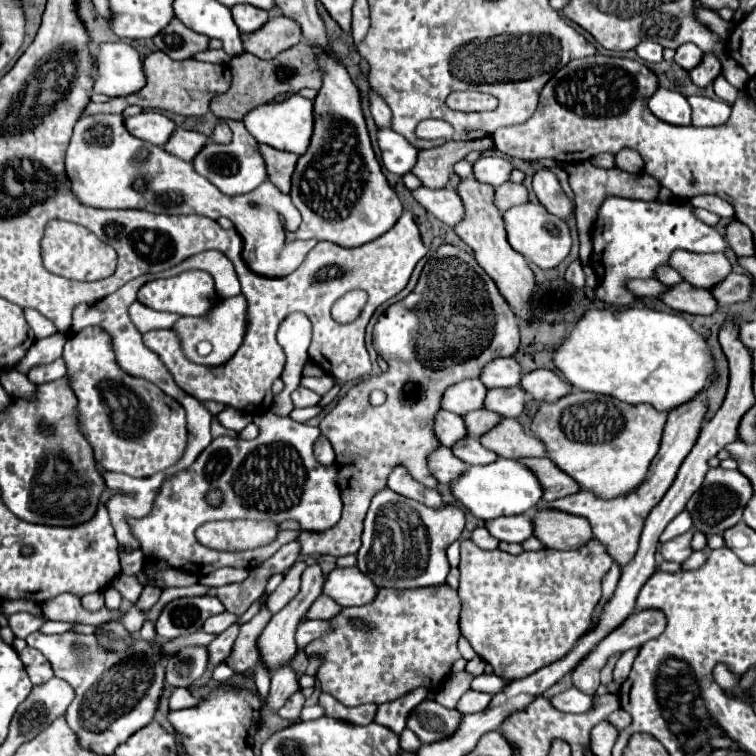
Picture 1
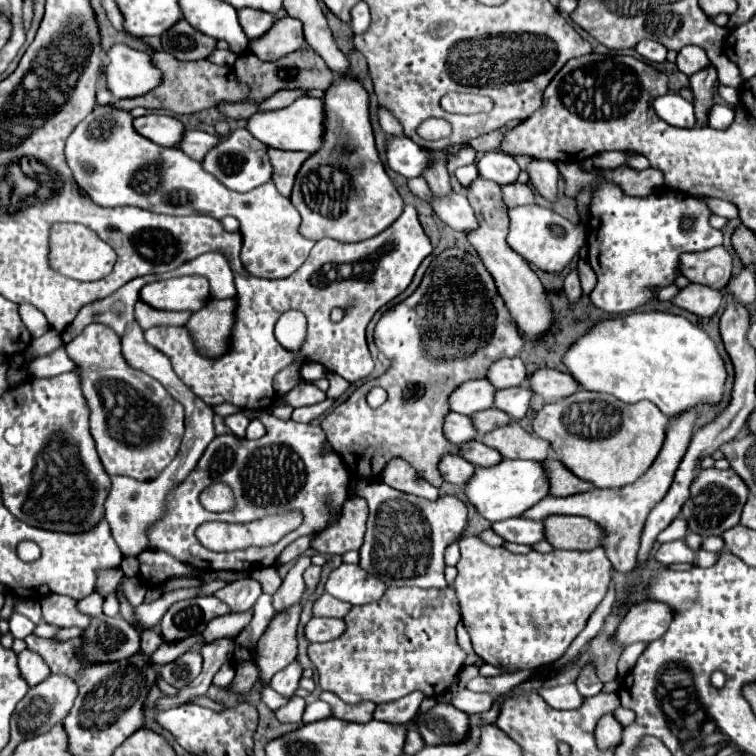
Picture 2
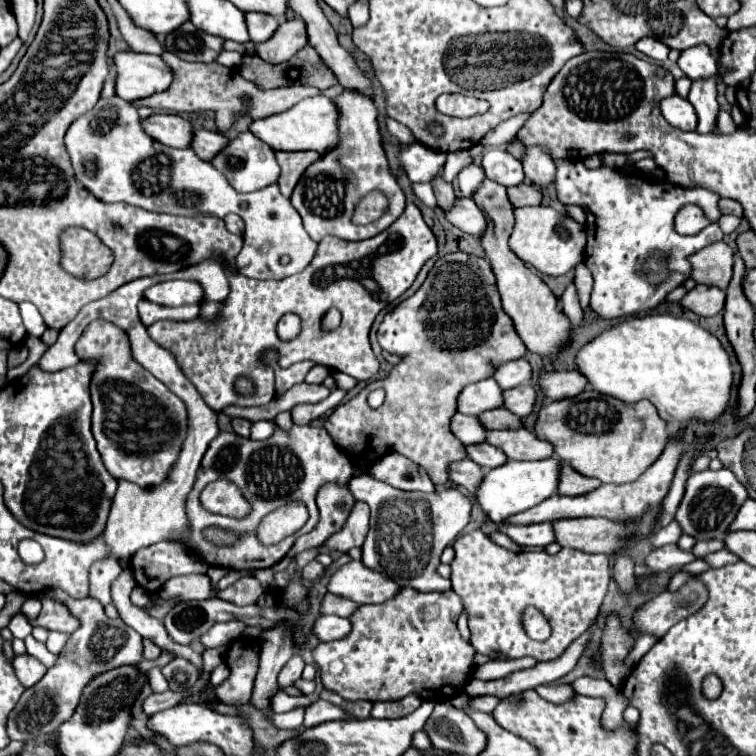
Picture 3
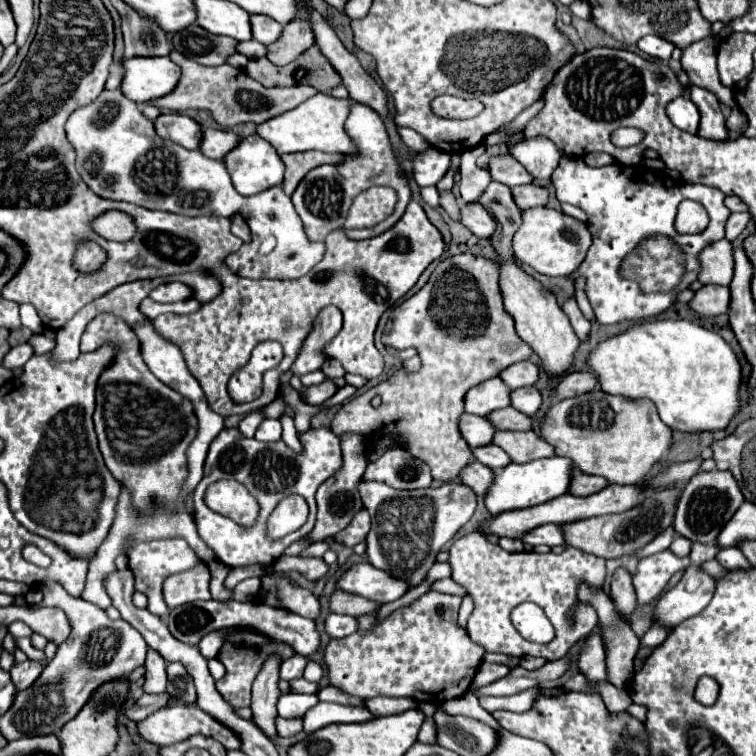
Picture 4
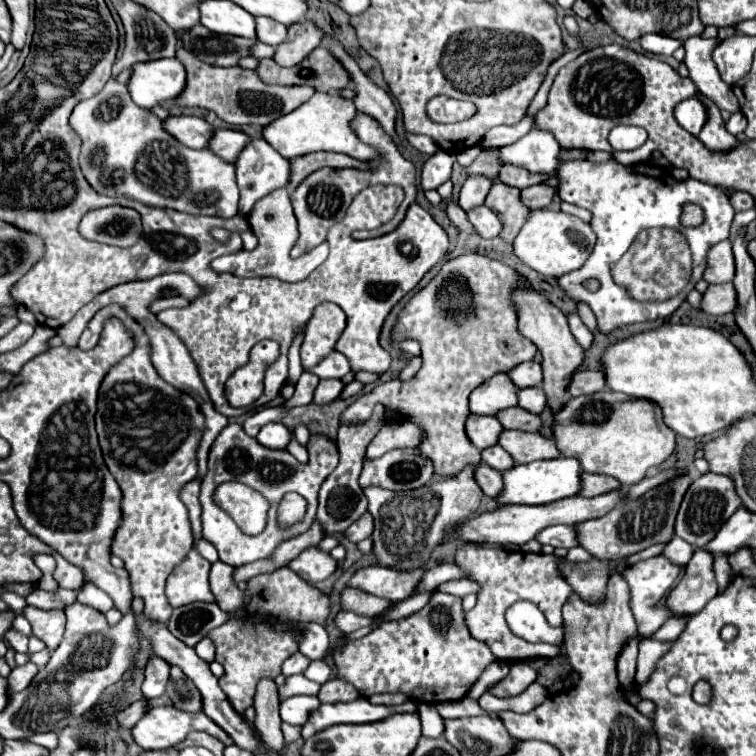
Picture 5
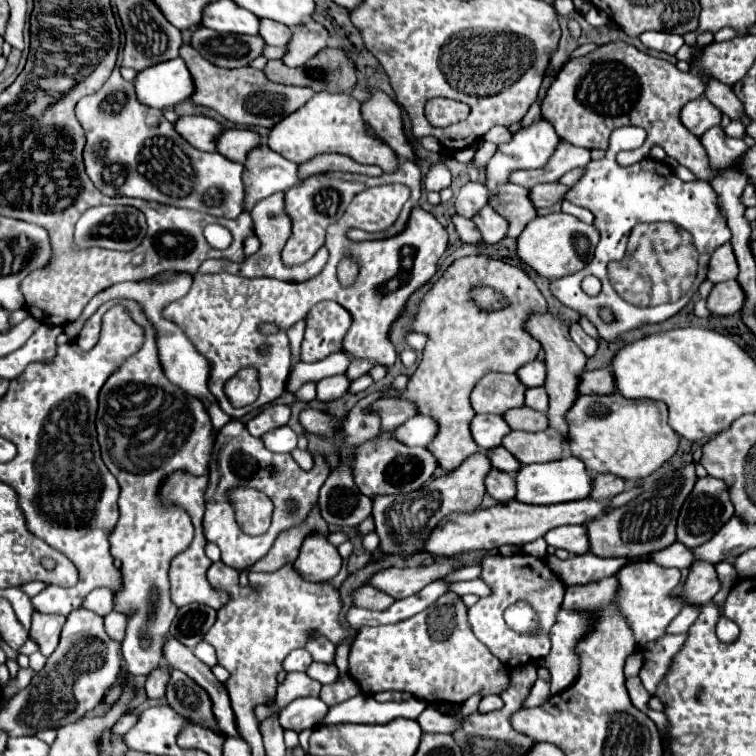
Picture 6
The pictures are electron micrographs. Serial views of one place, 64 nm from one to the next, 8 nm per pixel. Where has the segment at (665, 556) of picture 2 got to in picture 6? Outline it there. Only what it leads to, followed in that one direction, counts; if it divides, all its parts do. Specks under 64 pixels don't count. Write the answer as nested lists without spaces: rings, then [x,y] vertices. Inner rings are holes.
[[[640,560],[630,562],[624,568],[616,572],[616,578],[620,582],[620,594],[618,594],[618,608],[628,618],[638,648],[642,648],[646,642],[656,640],[664,636],[666,626],[670,620],[682,610],[682,604],[678,596],[672,596],[670,592],[680,584],[680,570],[678,568],[664,568],[652,560]]]

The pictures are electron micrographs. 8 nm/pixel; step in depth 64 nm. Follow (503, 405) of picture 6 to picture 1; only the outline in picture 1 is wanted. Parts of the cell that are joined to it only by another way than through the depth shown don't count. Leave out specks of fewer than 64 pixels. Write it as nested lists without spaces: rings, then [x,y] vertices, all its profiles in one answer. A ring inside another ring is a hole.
[[[474,378],[474,380],[462,380],[458,384],[452,384],[442,398],[442,408],[454,414],[466,414],[472,410],[482,408],[482,402],[486,398],[486,388],[484,384]]]

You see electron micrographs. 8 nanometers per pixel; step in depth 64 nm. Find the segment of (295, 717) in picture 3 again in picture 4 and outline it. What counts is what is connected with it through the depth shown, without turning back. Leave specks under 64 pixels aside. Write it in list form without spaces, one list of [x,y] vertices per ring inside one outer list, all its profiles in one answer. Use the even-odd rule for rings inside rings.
[[[276,716],[276,730],[280,732],[280,736],[294,736],[302,730],[302,720],[300,718],[278,718]]]

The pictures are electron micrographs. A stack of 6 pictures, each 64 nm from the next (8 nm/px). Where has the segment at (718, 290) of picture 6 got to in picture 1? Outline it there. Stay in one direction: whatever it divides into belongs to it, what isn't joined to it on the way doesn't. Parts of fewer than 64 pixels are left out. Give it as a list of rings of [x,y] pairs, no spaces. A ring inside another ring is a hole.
[[[680,282],[674,286],[668,286],[666,292],[662,292],[660,300],[670,306],[676,312],[688,312],[688,314],[712,314],[716,310],[716,300],[712,298],[710,290],[694,288],[688,282]]]

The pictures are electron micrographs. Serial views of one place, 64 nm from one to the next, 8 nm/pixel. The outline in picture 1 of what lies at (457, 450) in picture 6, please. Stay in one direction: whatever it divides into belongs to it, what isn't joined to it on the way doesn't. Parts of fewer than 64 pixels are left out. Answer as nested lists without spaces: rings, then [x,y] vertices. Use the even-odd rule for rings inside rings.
[[[440,244],[438,250],[428,258],[416,288],[404,300],[388,306],[384,318],[378,318],[374,326],[374,348],[388,362],[388,372],[380,374],[378,378],[366,378],[354,384],[320,422],[320,432],[330,440],[336,452],[336,464],[340,466],[336,480],[344,508],[340,522],[324,532],[308,532],[300,530],[300,526],[288,526],[288,530],[300,532],[296,538],[300,542],[300,554],[330,554],[334,558],[356,554],[360,548],[362,520],[366,516],[370,500],[376,492],[380,492],[386,486],[388,474],[396,466],[404,466],[412,474],[412,478],[416,478],[416,482],[420,482],[422,486],[436,488],[438,482],[428,472],[426,456],[438,446],[438,440],[432,432],[432,420],[436,410],[440,410],[442,392],[460,380],[478,378],[484,364],[488,364],[494,358],[512,356],[518,350],[518,344],[518,320],[504,296],[500,294],[500,290],[496,288],[494,280],[478,266],[474,256],[470,256],[466,250],[456,248],[452,244]],[[450,316],[458,316],[462,322],[468,324],[450,324]],[[372,390],[382,390],[386,394],[386,402],[382,406],[370,404]]]

